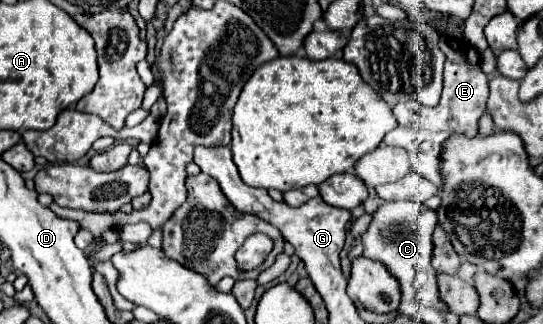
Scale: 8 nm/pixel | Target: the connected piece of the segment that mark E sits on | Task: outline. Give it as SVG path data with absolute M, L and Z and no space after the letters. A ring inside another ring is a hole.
M445 36L439 40L439 46L447 58L445 72L443 72L443 92L441 92L439 104L433 108L427 108L415 100L395 104L393 114L395 114L399 126L395 130L391 130L377 148L381 148L381 146L405 148L405 152L409 154L409 172L423 174L435 188L441 190L443 188L441 160L443 160L445 142L453 134L463 134L467 138L477 136L477 122L485 112L485 102L487 102L487 94L489 94L489 78L481 70L479 52L475 48L471 48L469 42L465 42L463 38ZM461 48L469 48L469 54Z

